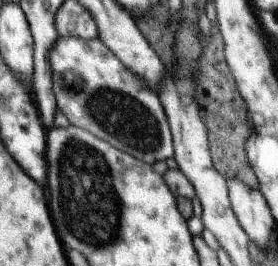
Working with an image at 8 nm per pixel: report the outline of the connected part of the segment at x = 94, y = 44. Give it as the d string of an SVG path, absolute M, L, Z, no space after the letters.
M80 37L57 38L50 51L50 64L52 67L52 81L56 97L56 107L66 115L71 124L83 127L97 135L99 139L111 143L115 149L121 149L145 163L157 163L174 157L172 133L167 121L167 116L159 95L151 93L151 87L127 71L127 67L115 57L107 45L103 45L99 38L84 40Z

